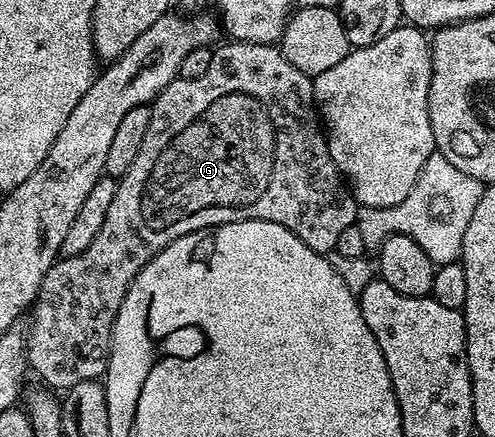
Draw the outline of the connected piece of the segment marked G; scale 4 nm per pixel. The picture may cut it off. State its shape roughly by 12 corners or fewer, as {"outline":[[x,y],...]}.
{"outline":[[222,42],[172,79],[28,366],[100,380],[147,261],[248,219],[337,249],[357,200],[312,78]]}

